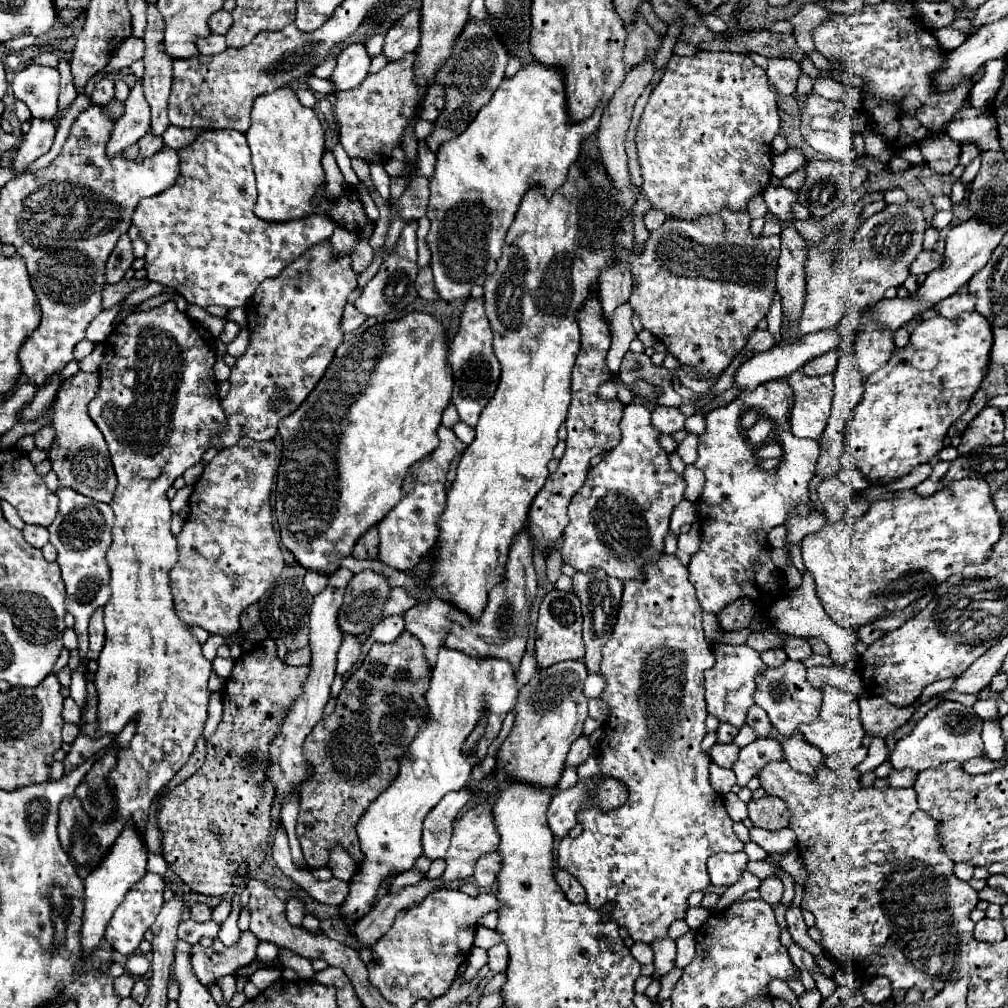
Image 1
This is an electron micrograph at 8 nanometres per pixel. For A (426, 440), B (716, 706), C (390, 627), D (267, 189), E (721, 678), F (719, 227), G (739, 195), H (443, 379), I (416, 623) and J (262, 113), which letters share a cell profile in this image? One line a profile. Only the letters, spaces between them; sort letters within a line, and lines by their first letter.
A H
B E
C
D J
F
G
I

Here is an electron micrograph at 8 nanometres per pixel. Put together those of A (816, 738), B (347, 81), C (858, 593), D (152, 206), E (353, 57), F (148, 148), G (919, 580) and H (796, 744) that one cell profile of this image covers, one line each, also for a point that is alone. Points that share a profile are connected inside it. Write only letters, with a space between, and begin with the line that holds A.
A
B E
C G
D
F
H

